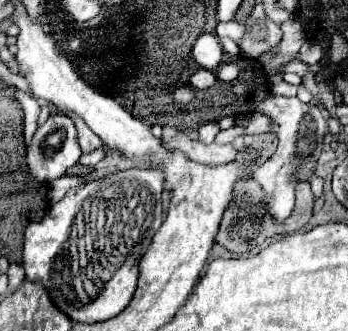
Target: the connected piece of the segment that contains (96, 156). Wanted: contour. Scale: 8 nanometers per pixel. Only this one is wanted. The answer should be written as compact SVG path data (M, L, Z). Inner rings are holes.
M101 145L99 149L95 149L95 151L91 151L89 155L81 155L81 159L79 159L79 163L83 163L83 165L91 165L91 167L95 167L97 163L101 163L103 159L105 159L105 147Z

